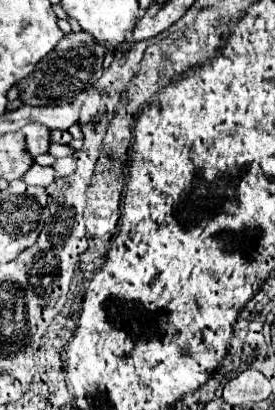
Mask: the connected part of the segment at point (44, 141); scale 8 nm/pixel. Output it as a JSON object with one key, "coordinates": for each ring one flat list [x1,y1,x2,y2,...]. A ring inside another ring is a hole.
{"coordinates":[[32,122,28,124,26,128,22,128,22,132,26,134,26,148,32,156,38,156,38,154,46,154,52,140,50,140,50,134,52,130,46,128,44,124,38,124,38,122]]}

